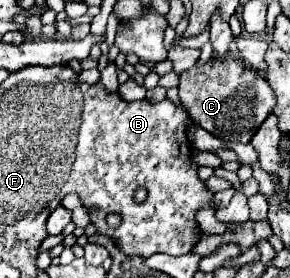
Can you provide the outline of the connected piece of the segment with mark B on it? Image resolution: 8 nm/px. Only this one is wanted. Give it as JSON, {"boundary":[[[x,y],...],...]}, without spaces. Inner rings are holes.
{"boundary":[[[80,83],[80,93],[84,93],[84,113],[80,113],[80,141],[76,141],[76,157],[72,157],[72,173],[68,173],[68,185],[64,185],[64,193],[68,195],[84,189],[84,207],[90,213],[100,211],[100,216],[91,216],[91,223],[100,235],[110,237],[112,243],[128,257],[150,257],[154,253],[190,253],[200,231],[194,215],[200,207],[210,207],[212,193],[198,179],[198,165],[190,161],[186,109],[176,107],[168,99],[154,105],[146,99],[126,103],[118,93],[108,93],[102,83]],[[140,187],[148,191],[148,199],[142,203],[134,199],[134,193]],[[110,211],[122,215],[122,225],[118,229],[110,229],[104,221]]]}

